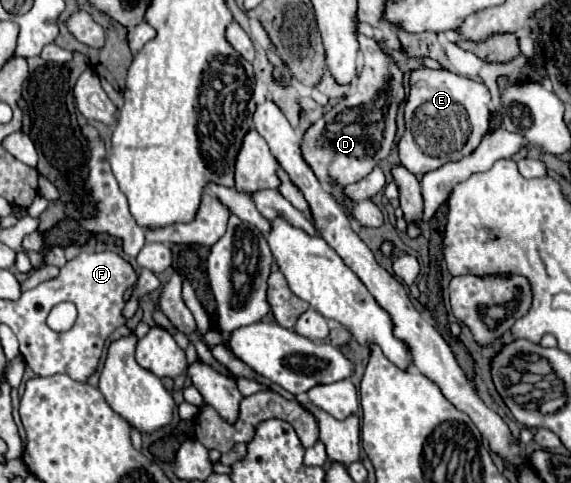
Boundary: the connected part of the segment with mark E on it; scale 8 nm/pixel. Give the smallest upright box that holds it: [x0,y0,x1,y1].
[399,68,489,174]

